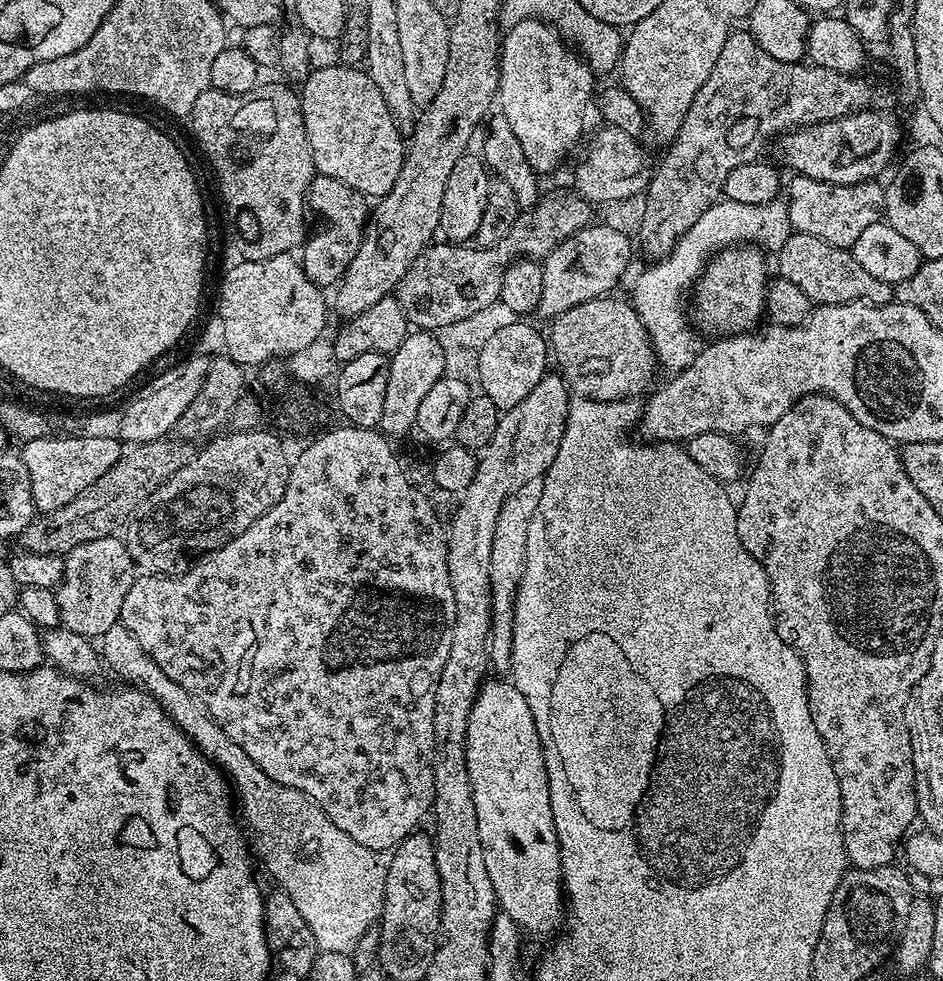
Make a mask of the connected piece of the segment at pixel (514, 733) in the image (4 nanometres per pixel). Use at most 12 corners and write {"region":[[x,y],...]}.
{"region":[[516,685],[474,696],[486,874],[525,933],[566,912],[544,748]]}

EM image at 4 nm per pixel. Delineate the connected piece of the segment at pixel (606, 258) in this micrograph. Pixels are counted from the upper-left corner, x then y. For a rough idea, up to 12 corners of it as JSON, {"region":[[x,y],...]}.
{"region":[[593,222],[543,257],[539,315],[615,293],[634,240]]}

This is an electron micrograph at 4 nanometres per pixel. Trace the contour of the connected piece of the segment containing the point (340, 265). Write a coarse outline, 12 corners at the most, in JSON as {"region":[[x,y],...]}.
{"region":[[316,175],[320,215],[302,245],[304,273],[335,285],[358,254],[370,208],[338,178]]}

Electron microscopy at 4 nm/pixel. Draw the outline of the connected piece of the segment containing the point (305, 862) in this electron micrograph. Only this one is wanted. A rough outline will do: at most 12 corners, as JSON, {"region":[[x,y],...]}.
{"region":[[117,622],[98,655],[234,789],[317,949],[379,921],[389,853],[274,782]]}

